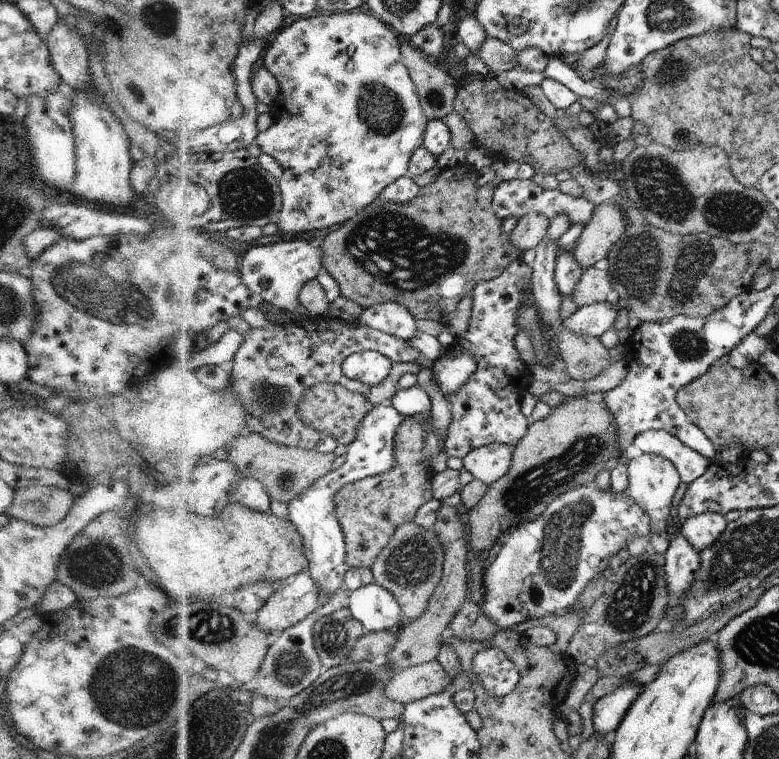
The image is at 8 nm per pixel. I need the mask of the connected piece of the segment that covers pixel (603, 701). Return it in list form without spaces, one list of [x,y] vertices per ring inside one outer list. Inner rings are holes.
[[[624,682],[608,696],[597,699],[592,710],[595,733],[611,737],[633,707],[633,703],[641,697],[641,688],[637,682]]]

